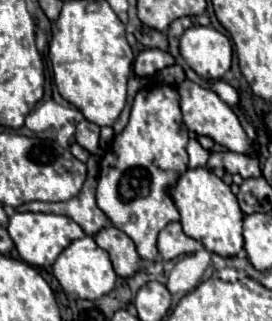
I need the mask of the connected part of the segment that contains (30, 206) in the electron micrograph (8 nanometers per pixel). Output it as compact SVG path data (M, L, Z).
M90 174L92 180L92 194L90 188L84 188L78 196L66 200L66 202L28 202L24 206L20 206L20 212L54 212L54 214L64 214L70 216L76 224L82 226L82 230L90 236L98 234L106 224L108 224L108 216L96 206L96 198L94 198L94 190L96 190L96 174Z

